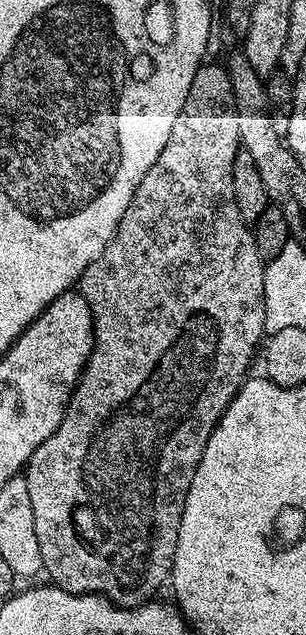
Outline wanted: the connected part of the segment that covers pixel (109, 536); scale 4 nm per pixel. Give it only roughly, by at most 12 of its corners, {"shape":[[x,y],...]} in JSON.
{"shape":[[223,65],[78,289],[51,585],[143,606],[266,331]]}

